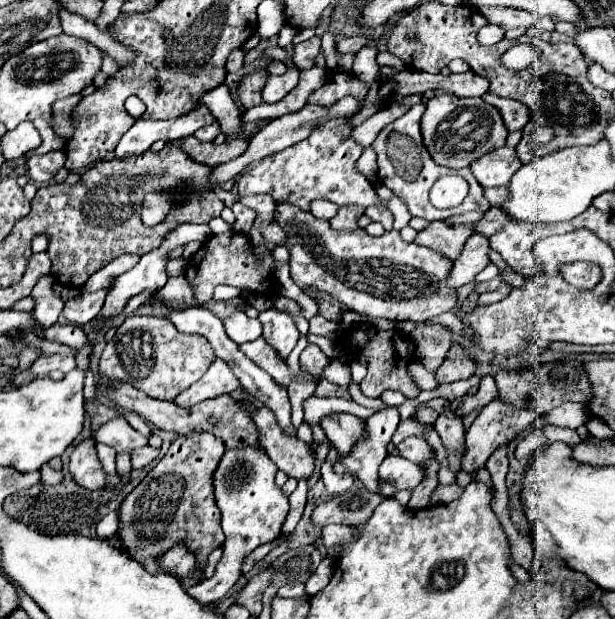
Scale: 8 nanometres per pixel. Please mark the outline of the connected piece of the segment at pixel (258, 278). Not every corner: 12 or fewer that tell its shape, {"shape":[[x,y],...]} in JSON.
{"shape":[[212,235],[188,261],[200,305],[218,285],[266,293],[274,261],[246,235]]}

